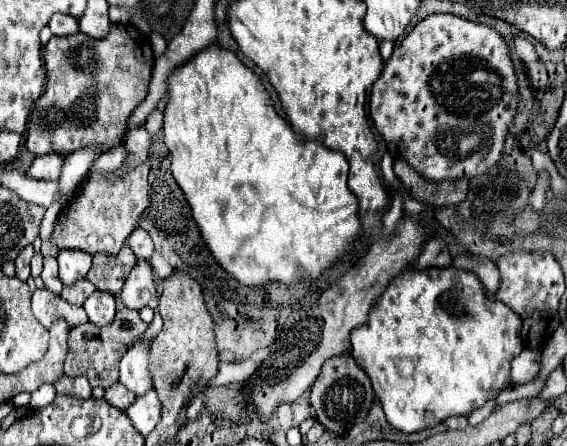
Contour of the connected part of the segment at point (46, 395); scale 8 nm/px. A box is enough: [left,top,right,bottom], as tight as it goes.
[30,385,56,409]

